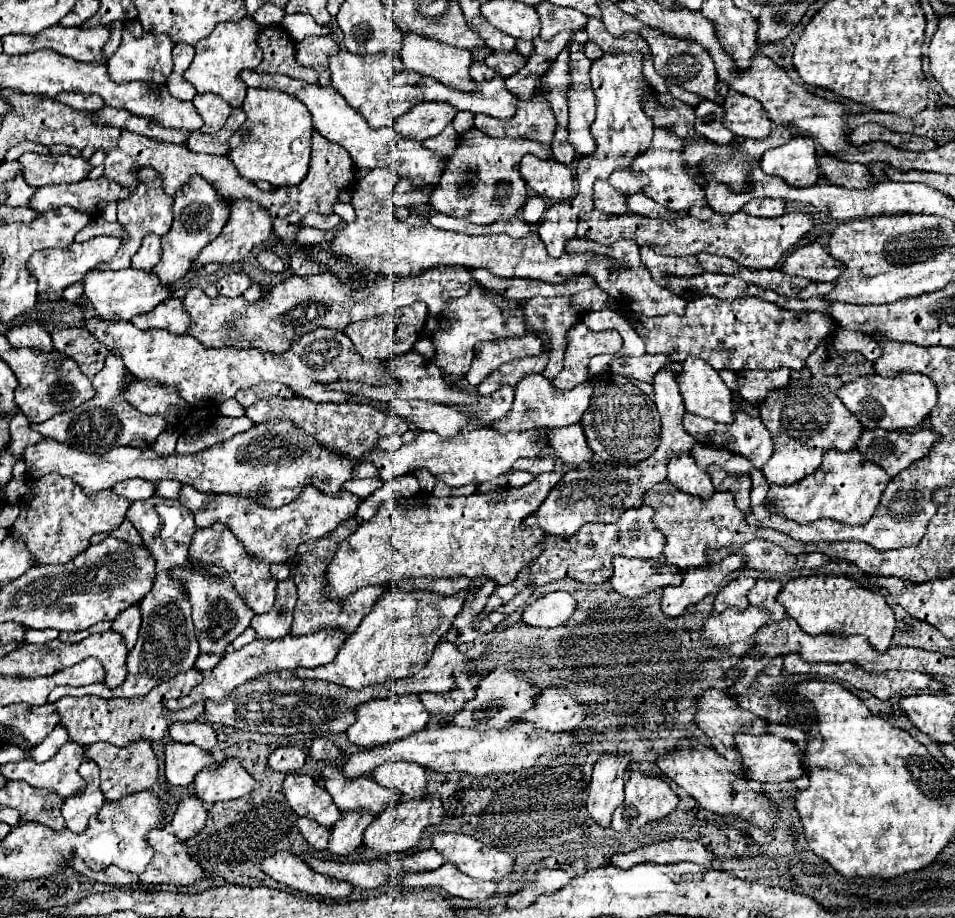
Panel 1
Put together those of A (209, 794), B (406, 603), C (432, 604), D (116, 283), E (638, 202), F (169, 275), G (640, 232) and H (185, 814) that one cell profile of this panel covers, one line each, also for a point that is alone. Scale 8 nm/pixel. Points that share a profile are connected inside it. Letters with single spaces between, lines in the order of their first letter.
A
B C
D
E
F
G
H

